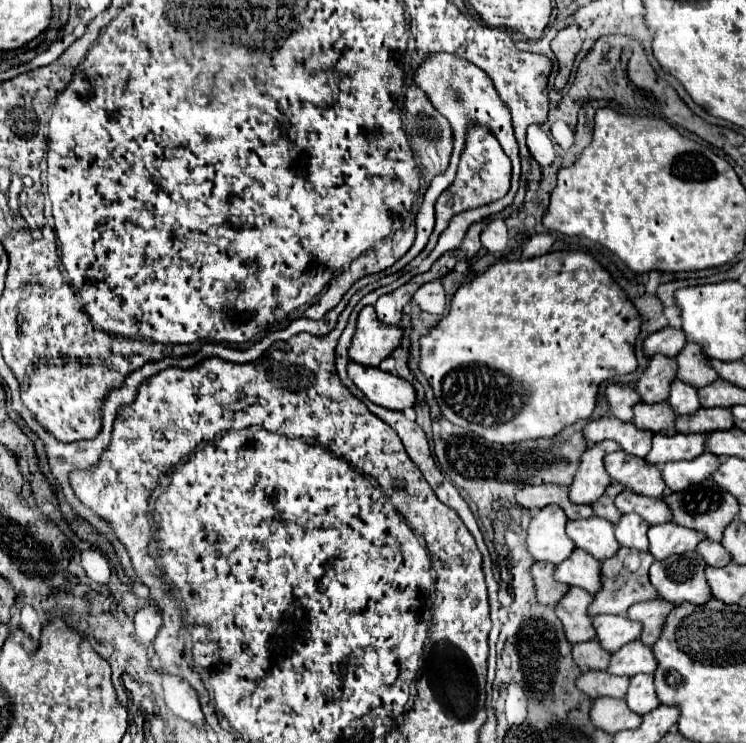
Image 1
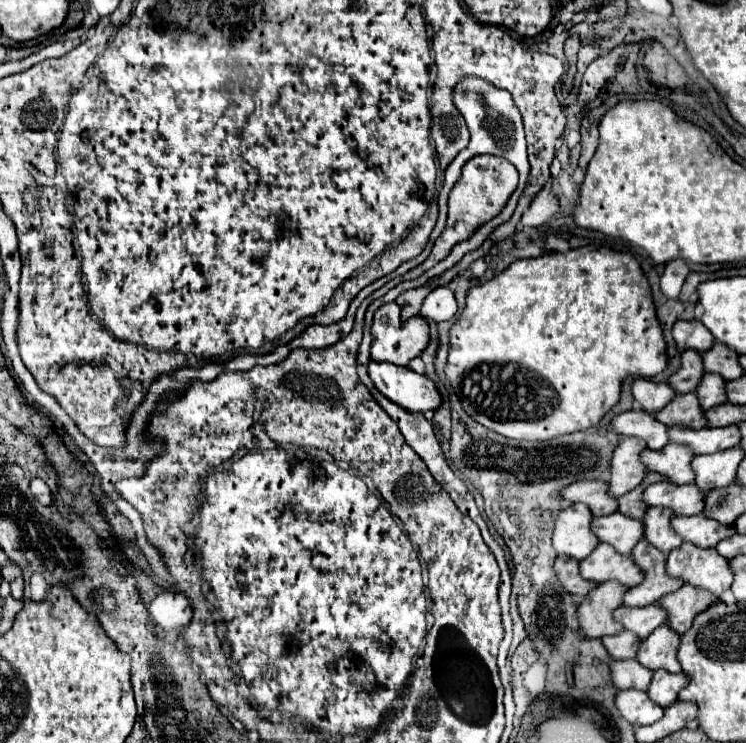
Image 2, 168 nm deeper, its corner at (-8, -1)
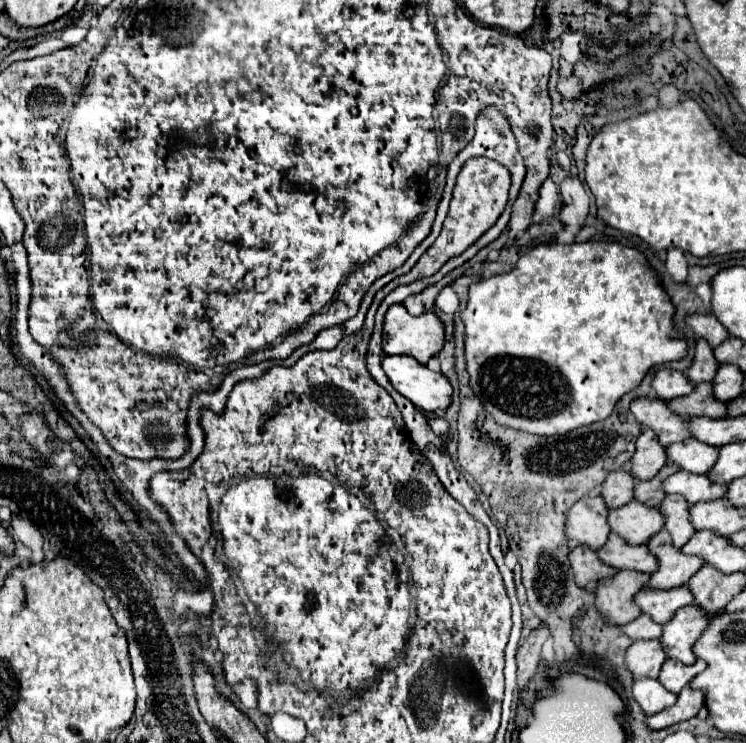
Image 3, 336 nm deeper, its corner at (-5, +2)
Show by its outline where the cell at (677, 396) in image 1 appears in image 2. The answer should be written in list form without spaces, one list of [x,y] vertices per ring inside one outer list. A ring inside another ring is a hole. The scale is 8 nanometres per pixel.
[[[705,373],[701,385],[697,387],[697,397],[705,411],[715,405],[723,405],[727,401],[725,385],[727,385],[727,381],[723,381],[723,377],[719,377],[715,373]]]

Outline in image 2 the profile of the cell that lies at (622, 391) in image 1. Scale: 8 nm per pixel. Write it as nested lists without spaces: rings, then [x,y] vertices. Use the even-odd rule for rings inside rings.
[[[635,379],[631,391],[633,391],[637,405],[641,409],[645,409],[647,413],[657,413],[669,401],[673,401],[677,395],[667,383],[655,383],[655,381],[647,381],[647,379]]]

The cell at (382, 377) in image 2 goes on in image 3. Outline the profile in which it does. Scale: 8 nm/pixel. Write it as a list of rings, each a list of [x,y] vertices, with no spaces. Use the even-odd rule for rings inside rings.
[[[386,356],[382,360],[382,370],[390,384],[416,408],[434,412],[450,406],[450,382],[442,374],[430,372],[426,366],[412,360],[412,356]]]

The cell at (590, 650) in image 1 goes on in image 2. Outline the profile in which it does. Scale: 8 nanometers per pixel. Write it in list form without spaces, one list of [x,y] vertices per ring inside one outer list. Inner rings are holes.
[[[621,631],[619,635],[603,637],[603,645],[613,655],[613,659],[631,659],[641,647],[641,639],[633,631]]]

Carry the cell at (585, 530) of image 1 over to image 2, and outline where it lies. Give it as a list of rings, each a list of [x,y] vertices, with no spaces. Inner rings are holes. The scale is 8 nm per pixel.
[[[615,511],[605,517],[595,517],[593,531],[599,535],[601,543],[611,543],[619,553],[631,555],[633,547],[645,533],[645,525],[639,519],[631,519]]]

